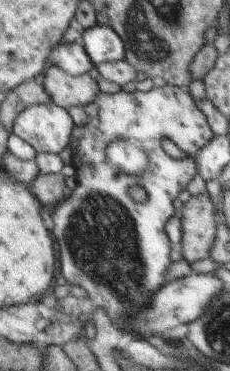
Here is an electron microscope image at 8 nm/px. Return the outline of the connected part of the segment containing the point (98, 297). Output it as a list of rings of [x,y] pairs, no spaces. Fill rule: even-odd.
[[[170,83],[166,84],[164,87],[154,86],[154,88],[148,92],[141,92],[140,90],[126,92],[120,90],[117,93],[105,93],[99,91],[97,97],[95,97],[95,101],[89,103],[89,105],[85,105],[83,110],[88,117],[88,123],[83,126],[74,125],[73,133],[71,133],[71,136],[79,141],[79,144],[76,147],[71,144],[74,151],[73,164],[76,173],[76,187],[67,199],[59,201],[59,203],[54,206],[55,209],[51,214],[53,229],[50,232],[55,235],[55,241],[57,241],[57,245],[59,245],[60,275],[65,277],[66,281],[72,285],[83,287],[87,292],[88,297],[93,301],[93,304],[96,307],[101,307],[101,309],[105,310],[105,313],[109,316],[113,325],[116,325],[118,328],[121,327],[123,331],[127,331],[127,329],[131,327],[131,317],[137,315],[139,311],[143,311],[143,309],[151,303],[153,293],[155,293],[157,289],[161,289],[161,287],[167,283],[167,269],[169,269],[169,265],[171,265],[172,262],[171,249],[173,247],[169,242],[165,224],[177,211],[173,206],[173,201],[175,201],[178,196],[186,196],[187,185],[189,185],[189,181],[191,181],[193,176],[197,173],[197,165],[195,165],[195,161],[193,161],[193,155],[195,155],[199,149],[203,149],[203,147],[211,141],[214,133],[211,131],[211,127],[209,127],[209,123],[207,123],[207,119],[205,115],[203,115],[203,112],[195,105],[194,99],[190,96],[188,88],[172,86]],[[164,138],[168,138],[179,147],[179,153],[175,153],[175,157],[171,157],[171,153],[167,153],[167,149],[163,149]],[[109,141],[131,141],[133,145],[138,146],[139,149],[143,149],[143,153],[147,153],[147,173],[143,173],[142,176],[136,176],[125,175],[125,173],[117,171],[117,169],[107,161],[107,145]],[[129,185],[143,185],[143,187],[147,189],[147,193],[149,193],[149,199],[143,201],[143,203],[135,203],[135,201],[131,201],[129,195],[127,195]]]

